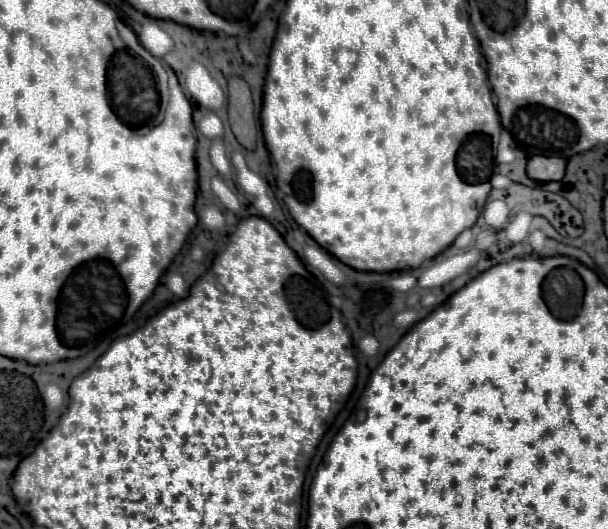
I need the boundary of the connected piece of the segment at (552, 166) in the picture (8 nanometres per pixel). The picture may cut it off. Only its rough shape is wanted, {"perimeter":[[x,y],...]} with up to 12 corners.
{"perimeter":[[536,155],[528,161],[530,179],[562,181],[566,161]]}

